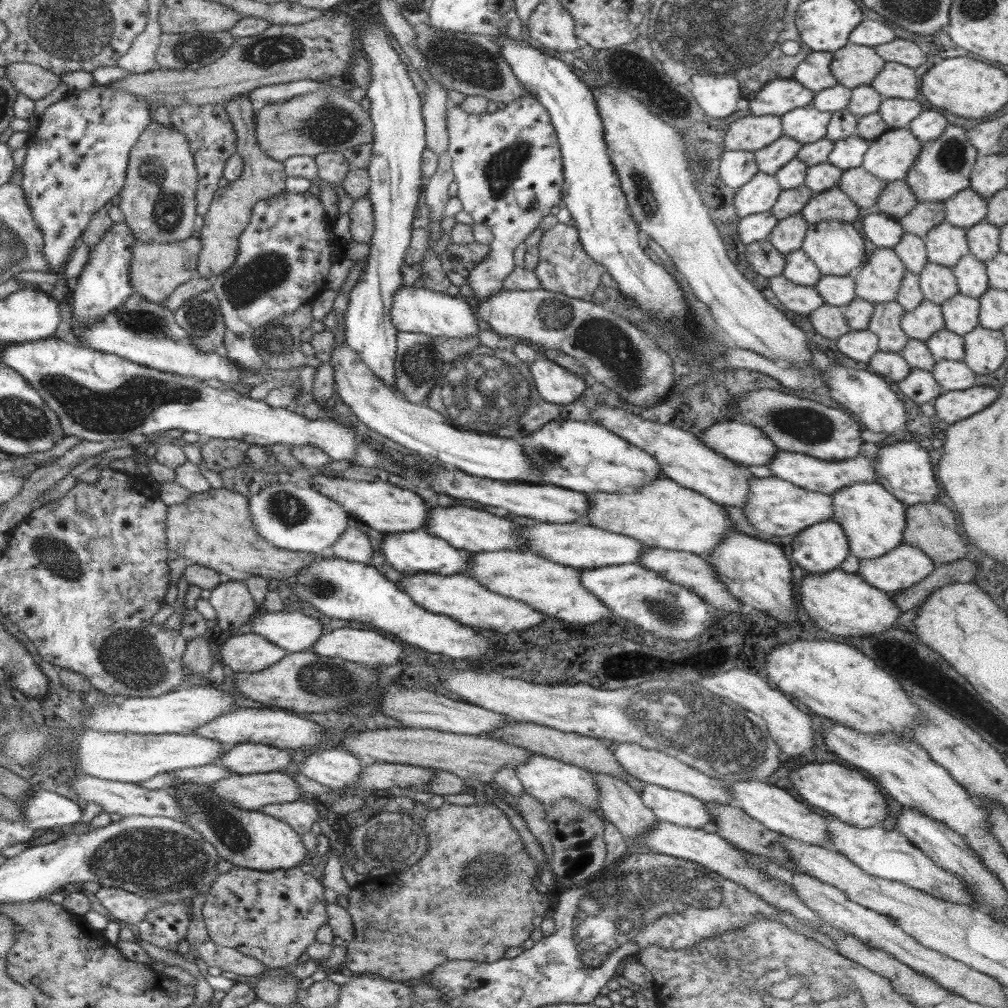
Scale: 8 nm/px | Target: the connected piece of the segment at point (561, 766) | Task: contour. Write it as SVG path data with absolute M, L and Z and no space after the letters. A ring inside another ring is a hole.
M531 753L525 763L517 766L515 771L522 783L523 790L531 794L532 797L536 798L536 801L540 801L544 806L554 805L562 797L568 797L568 799L578 801L586 809L601 812L598 808L599 790L595 778L583 768L567 762L560 762L555 758L548 758L543 754Z

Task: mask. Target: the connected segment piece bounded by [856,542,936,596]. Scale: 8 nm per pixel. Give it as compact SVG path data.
M903 542L878 558L860 560L856 574L868 584L892 596L894 592L901 592L918 584L935 566L923 550Z

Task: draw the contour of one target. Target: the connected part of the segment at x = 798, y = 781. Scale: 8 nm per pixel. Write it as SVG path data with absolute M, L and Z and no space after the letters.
M836 762L806 763L794 768L790 774L792 784L800 796L813 807L818 807L858 828L879 825L888 816L888 806L876 785L852 766L840 766Z

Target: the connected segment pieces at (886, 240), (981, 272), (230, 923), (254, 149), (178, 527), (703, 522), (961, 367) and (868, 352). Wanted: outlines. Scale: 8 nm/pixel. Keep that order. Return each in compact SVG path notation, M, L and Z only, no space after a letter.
M874 209L865 212L862 230L866 238L878 248L894 249L905 233L898 220Z
M970 252L960 258L951 269L956 277L959 292L966 296L979 299L981 294L991 288L984 263Z
M299 866L271 871L234 867L216 877L200 911L211 942L235 948L242 954L260 961L265 967L284 968L297 963L302 954L306 953L308 946L315 941L317 930L327 923L324 890L320 880L303 872Z
M248 91L231 98L223 106L237 136L237 153L241 156L244 172L240 178L229 182L225 188L219 188L208 213L203 217L204 227L200 230L198 239L202 243L202 248L198 256L196 272L204 278L216 278L234 264L238 255L238 240L244 229L248 227L252 209L258 201L270 199L285 191L287 179L284 163L270 158L257 144L255 124L253 124L257 105L249 99Z
M210 487L204 493L188 492L186 502L168 507L165 525L170 549L192 563L226 574L230 580L245 582L251 575L261 575L267 581L285 580L315 560L315 553L295 553L262 538L249 513L248 497L224 487Z
M664 476L653 480L648 486L636 488L625 492L600 492L592 491L586 493L589 506L589 514L583 519L586 524L592 524L600 527L602 530L612 531L616 534L623 534L637 541L647 544L648 547L658 547L666 550L680 550L706 556L719 545L719 542L727 536L729 530L733 530L733 524L726 509L703 494L690 490L688 487L680 486L677 482Z
M935 361L932 376L942 386L944 392L951 390L966 390L974 386L976 373L962 361Z
M851 330L838 338L838 348L852 360L869 362L872 355L879 350L878 339L871 330Z

